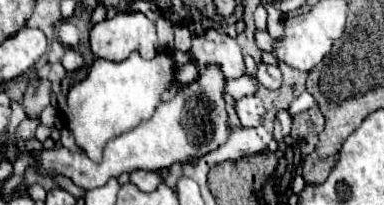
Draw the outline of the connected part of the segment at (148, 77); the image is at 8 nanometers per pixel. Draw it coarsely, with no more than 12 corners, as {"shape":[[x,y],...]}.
{"shape":[[96,58],[68,90],[76,144],[104,144],[148,120],[174,60]]}

